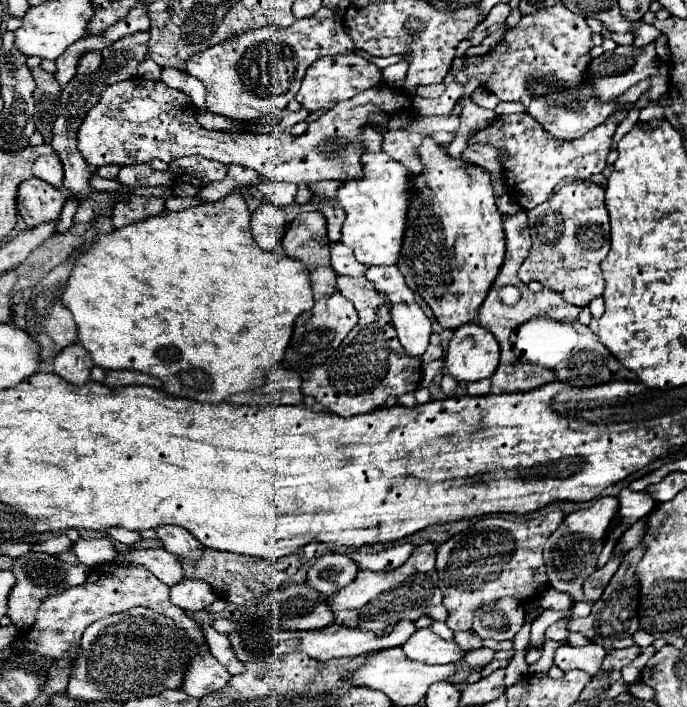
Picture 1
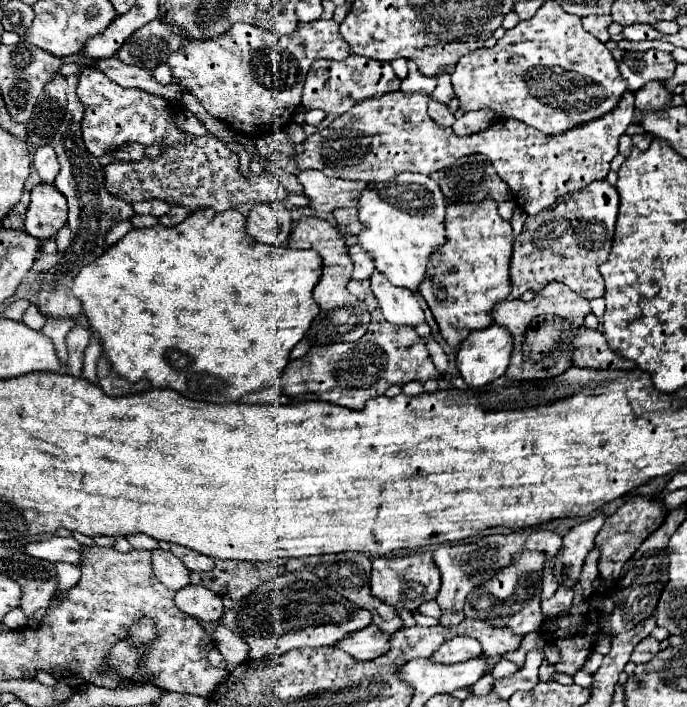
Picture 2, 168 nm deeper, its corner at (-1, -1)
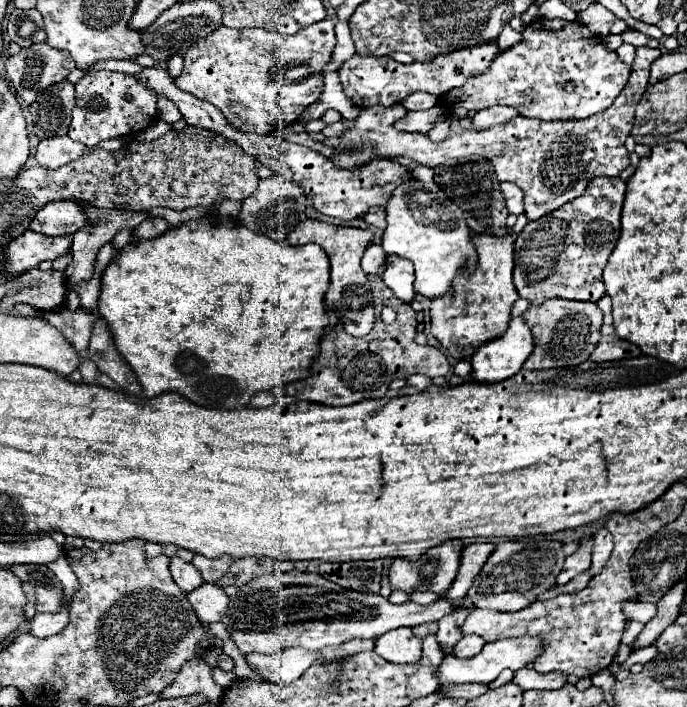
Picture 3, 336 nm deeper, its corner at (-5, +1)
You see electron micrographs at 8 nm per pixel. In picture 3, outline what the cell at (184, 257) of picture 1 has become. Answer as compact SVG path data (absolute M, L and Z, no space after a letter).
M205 216L191 222L185 222L177 228L171 228L169 232L157 236L155 240L143 240L143 242L129 242L103 270L101 278L101 294L99 294L99 314L107 322L115 346L123 360L133 368L137 374L139 384L143 386L143 392L147 398L153 398L163 392L179 392L187 400L205 406L205 408L223 408L223 410L235 410L247 406L249 398L255 392L269 390L293 380L301 380L309 374L309 364L317 356L319 340L323 336L323 328L329 324L327 310L323 304L323 294L329 286L329 262L327 254L323 254L321 246L305 244L305 246L289 246L283 242L275 242L263 234L251 232L249 228L241 226L235 220L225 220L217 216Z

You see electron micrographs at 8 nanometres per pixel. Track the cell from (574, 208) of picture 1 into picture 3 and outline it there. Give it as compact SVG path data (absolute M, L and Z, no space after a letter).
M607 176L595 178L595 180L589 182L589 186L587 186L587 190L585 190L583 196L567 202L559 210L555 210L555 212L539 218L539 220L535 220L535 222L529 222L523 228L523 232L515 236L515 272L513 272L513 282L515 282L515 288L517 288L519 296L521 298L527 298L531 304L541 304L541 302L545 302L549 298L569 298L569 300L589 300L589 302L597 302L599 298L603 298L605 296L605 284L603 284L603 276L601 274L603 274L603 268L607 264L607 258L613 252L613 248L617 244L617 238L619 238L619 232L621 232L621 222L619 220L621 220L623 198L625 198L625 182L621 178L607 178Z

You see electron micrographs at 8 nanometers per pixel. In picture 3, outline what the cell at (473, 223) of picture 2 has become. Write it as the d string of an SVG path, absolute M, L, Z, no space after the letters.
M471 234L473 246L477 250L477 266L475 274L459 274L455 278L455 286L451 286L451 294L443 294L443 298L431 300L431 332L433 336L447 348L453 358L469 358L477 350L479 344L501 336L507 330L507 322L511 320L511 306L519 298L513 286L513 244L515 238L511 234L505 236L491 236L491 234Z

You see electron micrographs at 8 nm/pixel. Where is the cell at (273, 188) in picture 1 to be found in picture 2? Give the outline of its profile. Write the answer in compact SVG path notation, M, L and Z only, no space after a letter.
M199 136L193 138L191 142L175 142L173 146L167 146L159 158L151 160L147 156L143 156L139 162L113 162L107 164L103 168L105 172L105 188L111 196L127 200L129 204L133 202L143 202L143 200L163 200L169 206L183 206L189 212L197 212L197 210L205 210L205 208L213 208L215 212L223 212L229 208L237 208L241 204L247 202L267 202L267 200L287 200L287 190L273 178L271 172L263 172L263 174L247 174L243 176L239 172L239 156L227 146L223 144L219 138L213 136Z

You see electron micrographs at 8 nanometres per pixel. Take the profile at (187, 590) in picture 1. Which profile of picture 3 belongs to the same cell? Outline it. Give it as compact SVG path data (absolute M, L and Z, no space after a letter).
M201 584L187 594L187 600L203 624L219 622L229 606L229 596L215 584Z

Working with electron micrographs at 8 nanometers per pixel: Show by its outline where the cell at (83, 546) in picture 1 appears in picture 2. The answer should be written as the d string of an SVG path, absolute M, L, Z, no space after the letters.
M51 536L47 540L41 542L31 542L25 544L21 548L23 554L33 556L33 558L41 558L41 560L49 560L49 562L69 562L69 564L77 564L79 556L81 556L81 544L77 544L73 538L57 538Z

